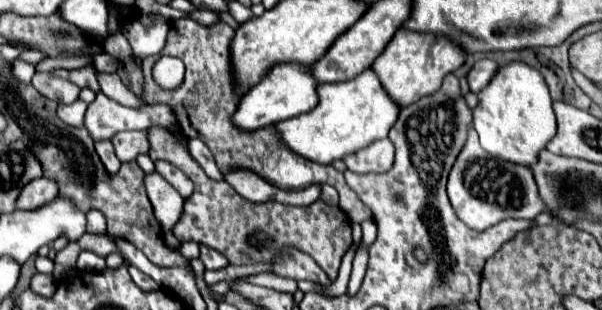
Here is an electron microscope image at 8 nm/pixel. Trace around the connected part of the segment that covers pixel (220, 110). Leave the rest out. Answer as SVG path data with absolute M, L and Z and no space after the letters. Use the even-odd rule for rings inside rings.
M182 17L170 23L164 55L178 57L184 61L186 65L184 83L176 91L160 89L152 79L152 65L156 63L156 59L160 59L160 55L146 57L140 63L140 69L144 75L144 83L142 83L144 103L146 105L158 105L158 103L168 105L178 121L180 133L188 139L204 141L208 149L212 151L216 165L222 173L230 173L234 169L248 169L264 177L272 185L278 185L280 189L300 189L312 183L328 183L336 187L336 191L340 193L340 207L344 209L344 213L348 215L352 223L362 223L366 219L372 219L372 211L360 201L360 197L356 197L356 193L352 193L352 189L348 187L340 171L336 171L332 165L328 167L328 165L316 165L314 161L304 161L304 157L290 152L291 150L274 131L273 125L264 127L256 133L240 133L232 125L232 113L234 113L234 107L238 105L238 99L232 97L234 95L232 75L228 67L230 63L228 47L230 47L232 35L234 35L234 29L224 21L218 21L214 25L202 25L194 21L192 17ZM289 163L290 171L288 171Z

